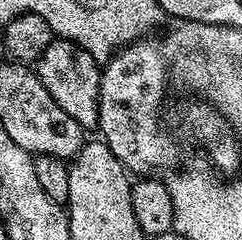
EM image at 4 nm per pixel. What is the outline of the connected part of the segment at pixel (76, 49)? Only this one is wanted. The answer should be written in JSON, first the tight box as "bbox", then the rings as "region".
{"bbox":[36,39,102,131],"region":[[[56,39],[40,55],[36,62],[36,72],[40,83],[56,99],[56,107],[68,115],[68,119],[74,119],[84,131],[94,131],[98,128],[98,116],[100,115],[100,79],[102,70],[100,62],[88,51],[84,51],[76,43]]]}

